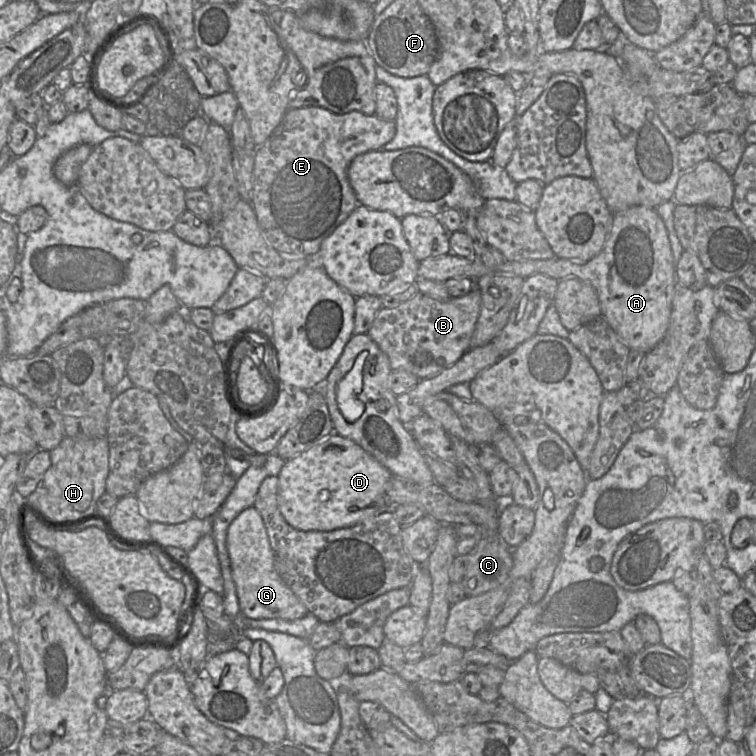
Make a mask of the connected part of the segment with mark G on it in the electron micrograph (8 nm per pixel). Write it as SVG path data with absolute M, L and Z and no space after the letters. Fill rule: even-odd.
M254 506L240 512L229 525L227 550L242 616L249 619L297 620L310 613L278 574L264 521Z

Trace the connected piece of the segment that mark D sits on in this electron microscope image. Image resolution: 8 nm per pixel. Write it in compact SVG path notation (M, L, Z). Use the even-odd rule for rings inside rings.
M333 432L325 440L285 460L278 474L278 506L285 520L298 530L332 531L350 527L367 517L384 513L376 507L376 499L391 477L390 471L358 444Z

